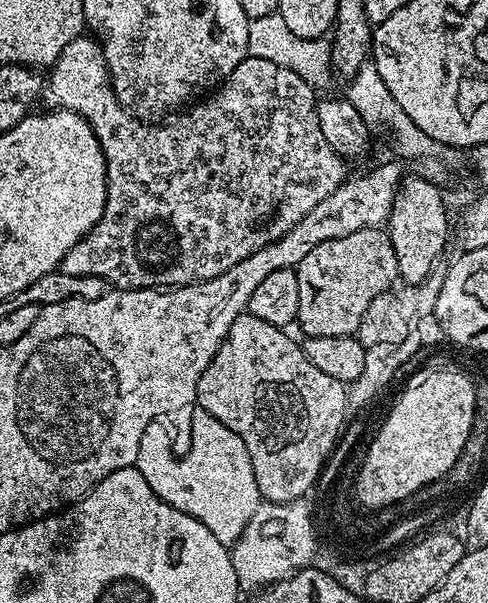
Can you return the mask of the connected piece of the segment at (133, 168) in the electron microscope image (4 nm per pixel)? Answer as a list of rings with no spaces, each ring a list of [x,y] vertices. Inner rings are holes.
[[[91,35],[75,36],[60,51],[56,61],[51,64],[49,72],[52,72],[46,76],[46,100],[48,96],[49,102],[52,103],[49,105],[56,110],[77,112],[94,130],[106,162],[106,202],[102,218],[98,218],[96,225],[69,250],[59,266],[59,271],[71,276],[97,276],[116,290],[121,288],[167,290],[209,280],[230,270],[230,266],[242,262],[242,258],[254,254],[258,249],[272,244],[275,240],[281,240],[290,230],[294,230],[294,226],[298,226],[298,222],[302,222],[302,218],[306,218],[306,214],[310,214],[310,210],[314,210],[314,206],[318,206],[318,202],[322,202],[322,198],[330,198],[330,194],[334,194],[334,190],[338,190],[338,186],[343,184],[349,175],[349,165],[343,155],[335,152],[322,134],[322,126],[318,122],[316,113],[317,89],[299,77],[294,70],[267,61],[266,58],[245,56],[215,90],[197,99],[187,110],[163,122],[142,121],[116,101],[104,51],[100,41]]]

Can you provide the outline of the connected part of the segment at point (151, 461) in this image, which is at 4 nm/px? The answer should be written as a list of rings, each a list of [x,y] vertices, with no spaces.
[[[196,406],[192,412],[192,433],[188,436],[188,453],[181,460],[176,460],[168,449],[168,432],[163,423],[153,422],[146,426],[142,442],[138,442],[138,458],[134,465],[142,478],[150,482],[150,490],[162,498],[174,510],[198,518],[218,542],[229,546],[246,530],[246,522],[254,518],[254,510],[262,503],[260,487],[254,478],[254,466],[246,450],[246,442],[238,438],[230,426],[222,426],[214,414]]]

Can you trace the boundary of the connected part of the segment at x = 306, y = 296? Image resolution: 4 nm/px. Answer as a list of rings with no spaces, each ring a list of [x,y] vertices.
[[[383,227],[354,230],[346,238],[322,242],[295,267],[298,278],[298,314],[296,324],[305,337],[334,338],[351,336],[362,322],[362,314],[378,294],[397,283],[400,271],[394,246]]]

